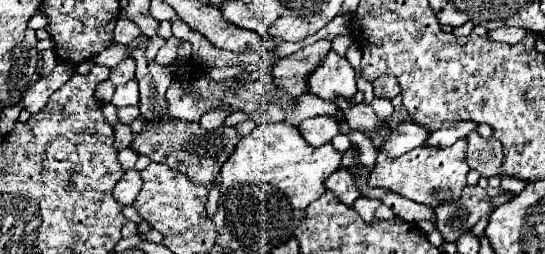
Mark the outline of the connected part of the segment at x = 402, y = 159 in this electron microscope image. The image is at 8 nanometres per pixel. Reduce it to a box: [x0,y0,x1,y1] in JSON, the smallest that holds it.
[367,138,469,208]

